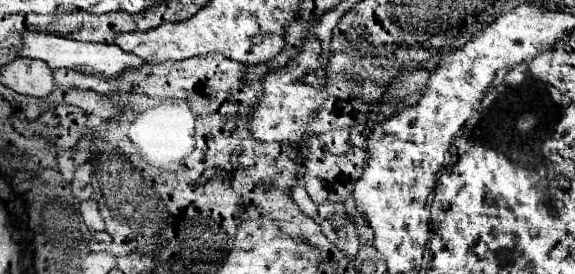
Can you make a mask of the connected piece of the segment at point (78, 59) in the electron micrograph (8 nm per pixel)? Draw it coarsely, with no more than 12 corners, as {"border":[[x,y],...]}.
{"border":[[22,34],[18,58],[52,70],[120,76],[144,62],[116,44]]}

